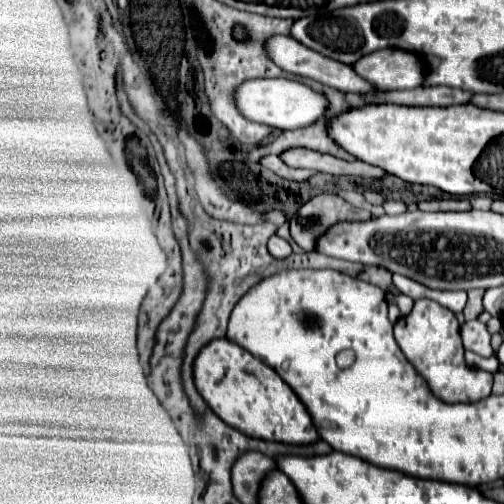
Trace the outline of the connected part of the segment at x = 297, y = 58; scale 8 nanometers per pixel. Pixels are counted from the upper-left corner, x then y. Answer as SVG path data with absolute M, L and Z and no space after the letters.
M269 36L265 40L265 54L271 58L271 62L275 62L281 70L289 72L289 74L297 74L297 76L305 76L305 78L313 78L325 86L331 86L335 90L341 90L341 92L355 92L355 94L367 94L373 90L373 86L369 82L365 82L361 76L357 76L353 72L351 66L347 64L341 64L341 62L335 62L307 46L303 46L301 42L297 42L295 38L291 36Z

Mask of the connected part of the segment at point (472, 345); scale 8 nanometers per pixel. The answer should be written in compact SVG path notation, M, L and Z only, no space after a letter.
M471 320L465 322L461 326L461 338L463 338L463 346L465 350L471 350L479 356L493 356L493 348L491 348L491 336L485 328L485 324L481 324L479 320Z

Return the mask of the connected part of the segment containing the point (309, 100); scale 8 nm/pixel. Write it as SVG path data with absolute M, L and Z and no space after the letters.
M257 78L257 80L245 80L235 88L235 106L251 122L267 124L279 130L295 130L323 118L327 100L301 82L285 78Z

